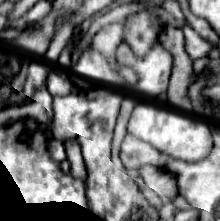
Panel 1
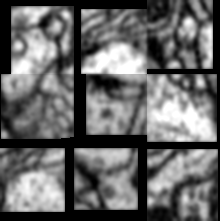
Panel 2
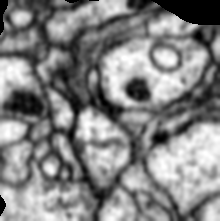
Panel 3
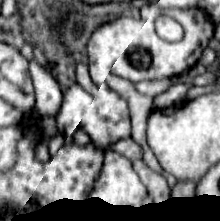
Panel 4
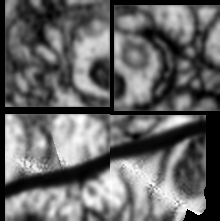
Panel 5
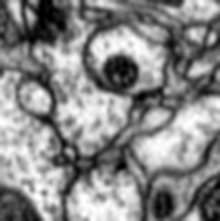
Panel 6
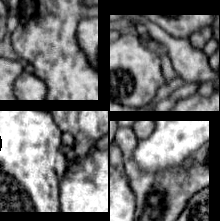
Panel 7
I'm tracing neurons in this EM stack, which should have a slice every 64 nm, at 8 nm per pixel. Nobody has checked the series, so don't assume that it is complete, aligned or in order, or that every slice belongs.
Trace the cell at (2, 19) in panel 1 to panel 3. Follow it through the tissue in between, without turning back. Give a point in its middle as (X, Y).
(20, 18)

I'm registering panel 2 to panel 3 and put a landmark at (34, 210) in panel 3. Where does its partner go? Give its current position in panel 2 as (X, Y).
(160, 114)

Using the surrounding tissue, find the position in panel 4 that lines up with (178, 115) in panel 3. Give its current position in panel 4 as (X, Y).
(180, 87)

